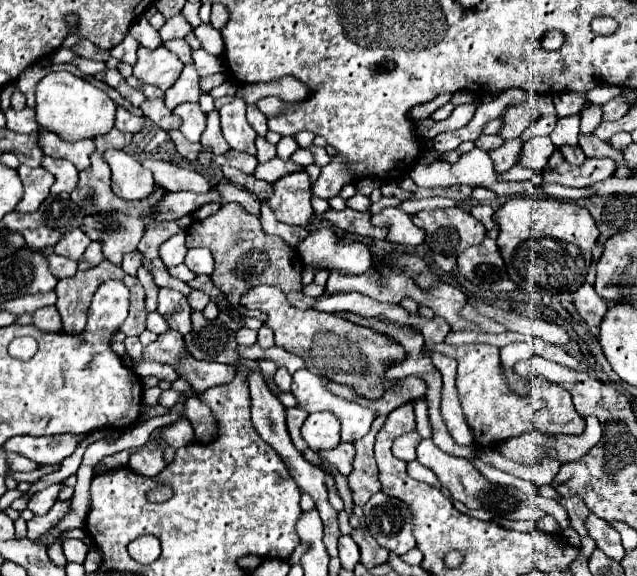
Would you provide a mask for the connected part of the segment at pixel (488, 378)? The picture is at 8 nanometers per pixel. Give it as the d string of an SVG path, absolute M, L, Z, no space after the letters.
M439 344L439 352L455 358L457 368L457 391L467 424L475 434L477 448L489 448L501 440L537 430L551 434L581 434L585 420L575 412L571 396L565 388L549 384L543 378L529 378L531 394L527 398L517 396L509 390L499 362L499 348L491 344Z

